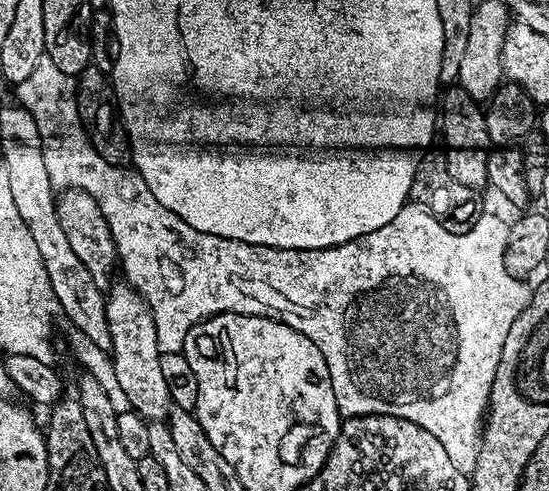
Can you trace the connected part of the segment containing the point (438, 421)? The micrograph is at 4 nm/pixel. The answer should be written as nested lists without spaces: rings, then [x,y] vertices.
[[[46,56],[36,63],[36,71],[24,79],[16,87],[17,104],[28,110],[32,119],[36,119],[36,127],[40,131],[40,139],[44,147],[44,167],[48,167],[48,179],[53,183],[55,190],[79,189],[84,191],[100,207],[104,219],[108,219],[110,230],[114,236],[116,253],[119,258],[126,257],[125,280],[141,293],[142,298],[154,310],[156,335],[158,336],[158,352],[180,353],[184,347],[184,339],[188,331],[205,317],[214,317],[217,313],[243,313],[249,317],[270,317],[273,321],[282,321],[296,331],[308,335],[316,347],[324,355],[324,363],[328,363],[328,375],[332,379],[332,391],[336,395],[338,412],[343,418],[367,417],[368,415],[384,415],[385,417],[399,417],[405,421],[416,423],[440,439],[444,443],[444,451],[448,451],[448,459],[456,463],[456,467],[464,474],[473,474],[476,467],[478,452],[482,446],[482,431],[484,418],[490,403],[492,379],[496,379],[496,367],[500,367],[500,351],[504,351],[504,339],[508,339],[508,331],[512,331],[512,323],[524,311],[530,302],[531,286],[526,286],[525,280],[512,276],[508,267],[504,267],[504,251],[508,247],[508,231],[510,225],[502,222],[494,213],[483,212],[478,221],[467,233],[455,233],[453,228],[447,227],[433,217],[421,205],[408,203],[392,219],[392,223],[384,223],[384,227],[366,229],[366,233],[354,233],[354,237],[346,237],[346,241],[330,241],[330,245],[270,245],[270,241],[246,241],[246,237],[226,237],[226,233],[210,233],[210,229],[198,230],[198,225],[188,227],[180,215],[172,215],[168,207],[164,207],[148,191],[148,183],[130,167],[113,165],[100,159],[96,151],[86,139],[82,131],[82,124],[78,118],[78,95],[75,78],[64,75],[56,63]]]

